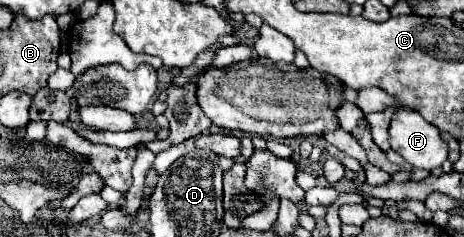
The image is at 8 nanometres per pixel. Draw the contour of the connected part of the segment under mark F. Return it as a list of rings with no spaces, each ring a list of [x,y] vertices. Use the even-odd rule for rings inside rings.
[[[402,108],[394,114],[390,146],[414,168],[434,170],[446,160],[446,144],[440,138],[440,130],[412,108]]]

